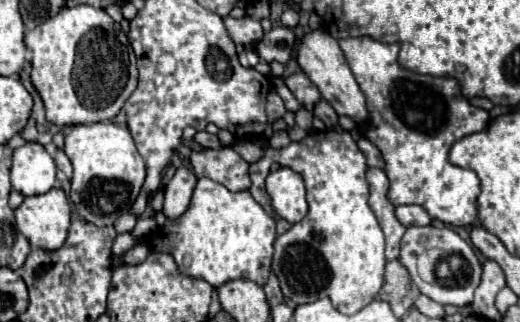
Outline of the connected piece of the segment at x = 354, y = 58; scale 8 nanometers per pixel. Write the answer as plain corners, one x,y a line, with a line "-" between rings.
348,37
340,39
340,49
344,51
344,57
362,89
366,95
368,103
368,113
370,113
370,123
362,127
364,137
368,137
382,153
386,161
386,175
390,179
390,193
388,199
394,205
420,205
428,211
432,219
442,221
444,225
450,227
464,227
464,225
474,225
478,219
478,195
480,195
480,179
474,171
456,167
450,163
448,155
452,145
468,135
468,133
478,133
480,129
486,127
488,121
488,111
478,109
470,105
470,101
462,95
460,83
456,79
444,79
444,77
430,77
430,75
420,75
414,71
406,71
398,63
398,43
380,43
370,37

